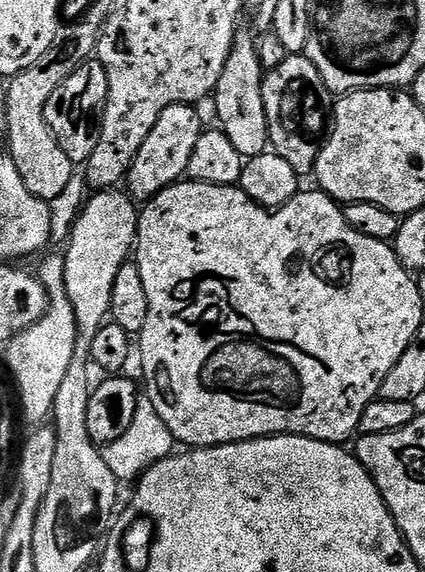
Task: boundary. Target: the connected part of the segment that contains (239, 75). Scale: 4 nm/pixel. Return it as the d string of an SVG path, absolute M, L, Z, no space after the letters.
M241 32L237 36L230 55L226 59L226 67L222 67L222 75L218 79L214 94L216 113L220 116L219 128L224 130L226 139L230 139L230 143L234 143L234 151L238 151L240 156L245 159L262 155L270 145L266 107L262 99L266 70L260 64L256 46L257 42L251 32Z

